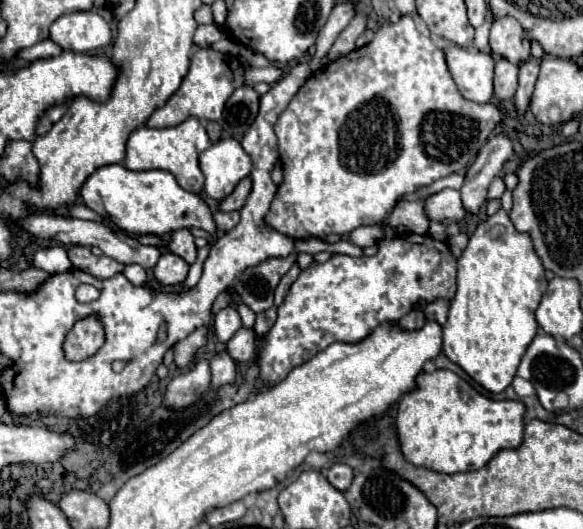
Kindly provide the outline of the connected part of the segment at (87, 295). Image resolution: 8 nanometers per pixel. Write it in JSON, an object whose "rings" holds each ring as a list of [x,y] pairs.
{"rings":[[[83,284],[81,288],[77,288],[77,300],[79,302],[91,302],[91,300],[97,300],[97,298],[99,298],[99,290],[95,290],[93,286]]]}

